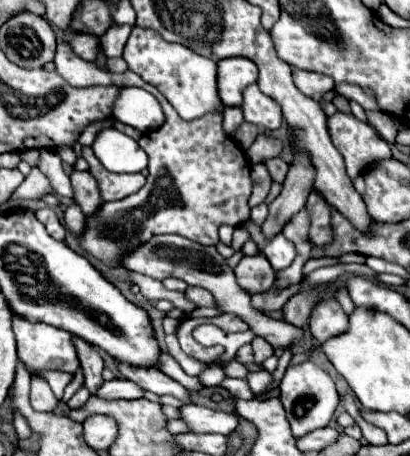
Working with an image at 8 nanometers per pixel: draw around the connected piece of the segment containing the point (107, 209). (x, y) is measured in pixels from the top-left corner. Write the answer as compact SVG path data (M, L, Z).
M59 43L55 51L55 71L75 87L91 85L119 85L119 87L143 87L161 103L165 111L165 123L141 135L139 145L149 155L149 175L147 183L135 193L119 201L105 201L99 209L87 217L85 231L77 237L79 247L103 261L109 267L121 267L121 259L145 245L151 237L163 233L175 233L197 241L201 245L217 245L217 227L229 223L239 225L241 219L249 217L249 161L237 143L223 133L223 115L203 115L193 121L185 121L177 115L171 103L149 83L145 83L133 71L109 73L99 69L95 63L81 59L69 43Z

